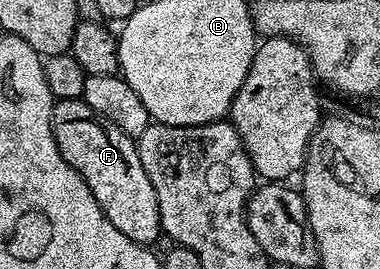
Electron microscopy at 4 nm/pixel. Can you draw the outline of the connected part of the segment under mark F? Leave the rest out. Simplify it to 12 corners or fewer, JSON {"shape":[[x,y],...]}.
{"shape":[[83,99],[56,100],[62,158],[102,214],[145,246],[162,236],[136,140]]}

